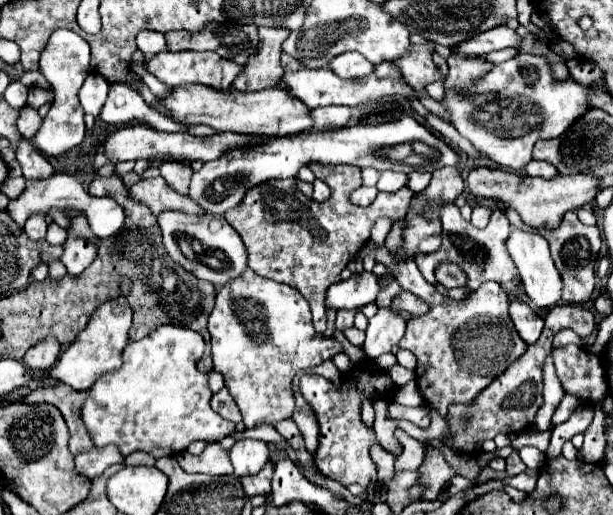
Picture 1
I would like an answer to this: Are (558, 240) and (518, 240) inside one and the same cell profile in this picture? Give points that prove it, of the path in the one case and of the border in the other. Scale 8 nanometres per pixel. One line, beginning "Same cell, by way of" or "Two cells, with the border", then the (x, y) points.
Two cells, with the border (511, 229), (538, 232), (538, 234), (543, 234), (543, 237), (547, 239), (551, 257), (555, 267), (559, 270), (559, 275), (563, 282), (561, 303)

